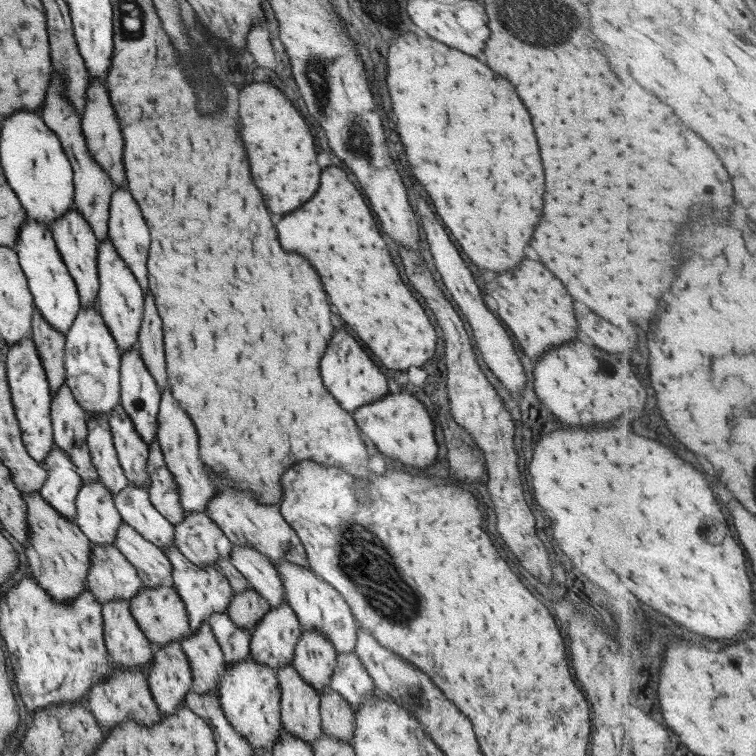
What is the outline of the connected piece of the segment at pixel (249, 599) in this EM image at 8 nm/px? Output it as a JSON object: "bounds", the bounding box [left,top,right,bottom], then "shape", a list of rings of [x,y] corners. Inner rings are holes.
{"bounds":[227,586,271,632],"shape":[[[251,586],[242,592],[234,592],[227,608],[228,617],[235,626],[251,632],[269,610],[271,608],[268,601],[262,598]]]}

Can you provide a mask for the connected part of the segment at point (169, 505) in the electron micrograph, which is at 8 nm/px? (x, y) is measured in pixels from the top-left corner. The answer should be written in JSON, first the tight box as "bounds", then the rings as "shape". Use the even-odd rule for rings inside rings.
{"bounds":[146,438,185,525],"shape":[[[155,438],[154,442],[148,445],[149,457],[146,467],[148,478],[151,483],[147,489],[150,502],[154,508],[173,525],[180,524],[185,517],[179,494],[179,488],[170,469],[164,462],[161,446]]]}

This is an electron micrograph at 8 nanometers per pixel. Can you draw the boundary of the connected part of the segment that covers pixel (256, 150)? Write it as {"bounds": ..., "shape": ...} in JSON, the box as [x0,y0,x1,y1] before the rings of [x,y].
{"bounds":[238,84,320,214],"shape":[[[250,84],[238,98],[240,136],[250,160],[250,172],[264,200],[276,200],[274,214],[292,212],[314,196],[320,184],[320,166],[316,164],[316,146],[312,134],[298,110],[270,84]]]}

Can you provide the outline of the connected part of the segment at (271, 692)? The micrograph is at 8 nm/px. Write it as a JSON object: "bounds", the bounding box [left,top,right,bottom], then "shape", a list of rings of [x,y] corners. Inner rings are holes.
{"bounds":[219,658,281,752],"shape":[[[247,658],[237,664],[225,664],[219,686],[219,701],[234,730],[253,748],[253,752],[271,750],[281,736],[281,688],[277,673],[270,666]]]}

